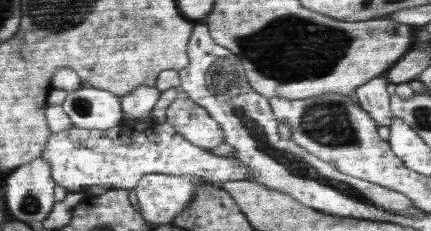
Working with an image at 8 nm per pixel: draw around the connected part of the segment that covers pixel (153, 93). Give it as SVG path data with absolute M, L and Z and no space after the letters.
M140 85L138 89L130 91L128 95L122 95L120 97L124 114L122 124L134 128L136 124L151 122L150 113L152 113L161 93L162 91L156 89L156 86L144 87L144 85Z

